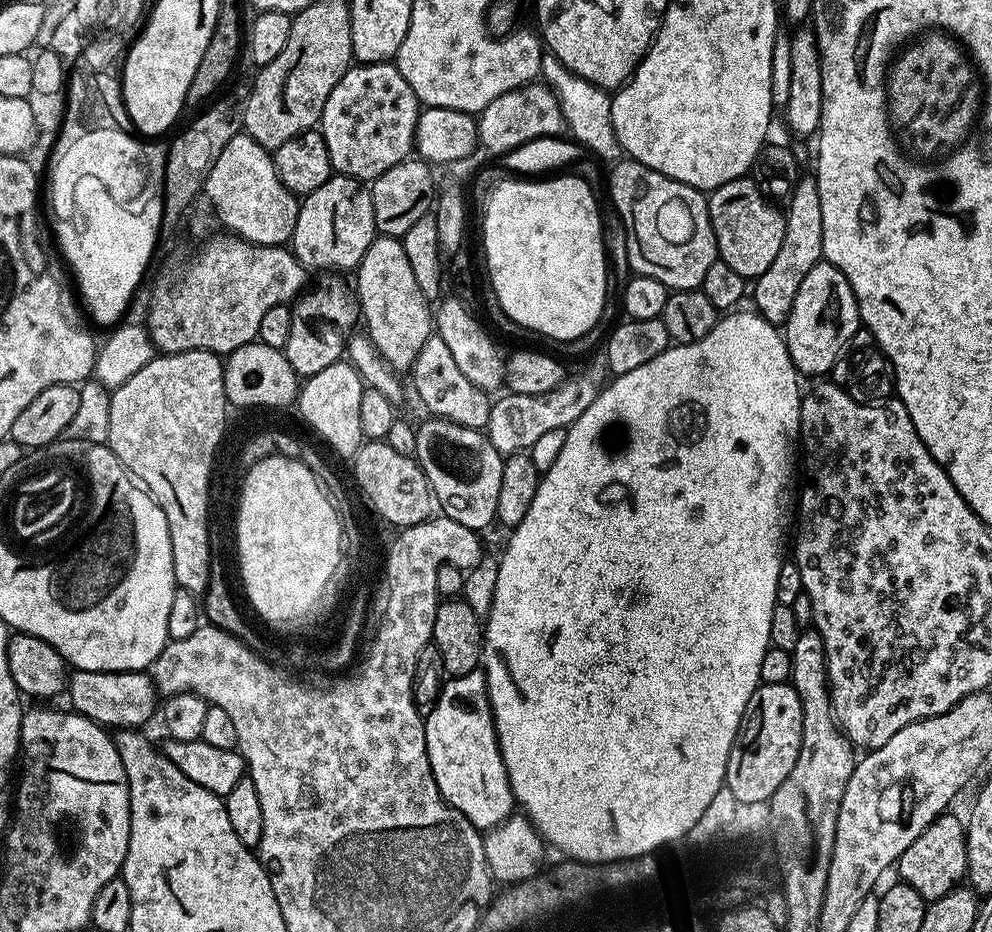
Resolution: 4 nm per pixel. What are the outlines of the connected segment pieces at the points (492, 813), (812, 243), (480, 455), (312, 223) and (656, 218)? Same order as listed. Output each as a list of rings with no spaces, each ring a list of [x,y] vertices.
[[[483,671],[443,681],[440,697],[424,716],[426,754],[442,798],[481,830],[495,828],[514,812],[512,787],[502,762]]]
[[[801,175],[794,186],[792,195],[786,201],[786,234],[782,234],[782,247],[774,262],[770,262],[770,270],[766,274],[755,277],[756,289],[750,297],[755,311],[766,322],[777,326],[784,326],[794,306],[802,280],[806,278],[815,264],[822,260],[822,202],[818,198],[818,186],[815,175]]]
[[[427,418],[419,421],[416,437],[418,438],[418,450],[415,459],[428,480],[429,489],[434,497],[435,503],[442,507],[443,515],[477,532],[483,531],[496,520],[498,510],[498,489],[502,487],[502,466],[504,456],[488,441],[487,435],[481,429],[467,428],[458,422],[441,420],[439,418]]]
[[[333,174],[325,184],[318,186],[309,196],[299,201],[298,218],[294,222],[294,230],[290,241],[290,251],[305,269],[324,268],[320,270],[335,270],[337,273],[347,273],[355,270],[362,262],[362,254],[370,250],[370,242],[377,238],[376,223],[374,222],[374,206],[372,193],[361,181],[353,176]]]
[[[621,158],[611,165],[612,173],[608,176],[608,192],[612,195],[612,204],[616,207],[616,212],[620,215],[620,220],[624,223],[622,228],[623,235],[628,237],[628,268],[635,275],[649,276],[650,278],[658,278],[658,282],[662,282],[669,290],[696,290],[701,287],[706,278],[706,270],[710,270],[712,263],[718,259],[716,250],[716,239],[714,238],[714,230],[710,222],[710,214],[708,213],[708,196],[701,189],[692,188],[688,184],[678,182],[674,178],[670,178],[666,174],[658,174],[658,170],[650,170],[642,162],[631,158]]]

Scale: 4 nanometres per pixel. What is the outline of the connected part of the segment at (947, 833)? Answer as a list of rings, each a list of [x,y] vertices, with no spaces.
[[[941,814],[924,833],[917,838],[904,853],[900,855],[898,869],[899,879],[914,888],[925,902],[931,902],[942,898],[947,892],[951,892],[965,879],[968,870],[968,855],[966,854],[966,825],[951,814]]]

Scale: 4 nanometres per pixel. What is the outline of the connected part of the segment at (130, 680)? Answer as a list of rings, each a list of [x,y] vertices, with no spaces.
[[[73,671],[68,677],[66,696],[72,699],[71,707],[77,713],[109,730],[136,730],[144,724],[152,715],[158,712],[158,693],[156,683],[147,671],[142,672],[82,672]]]

